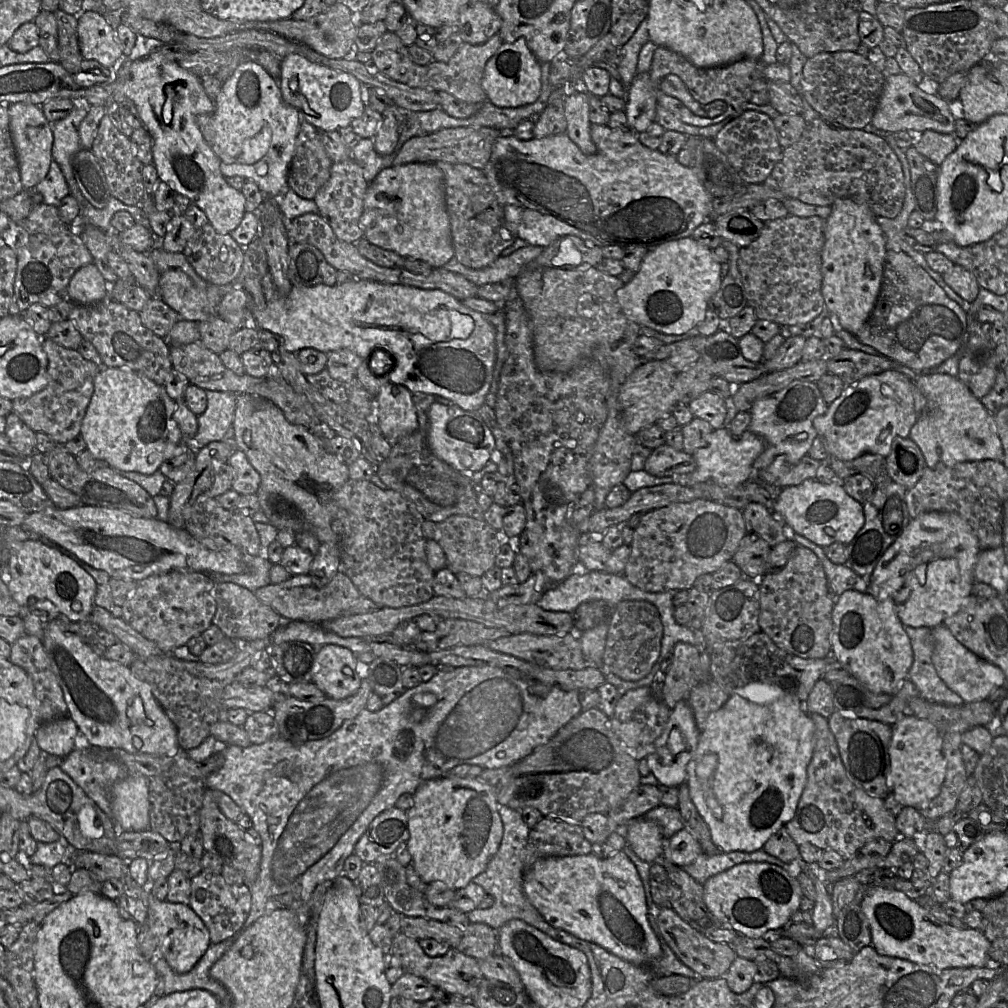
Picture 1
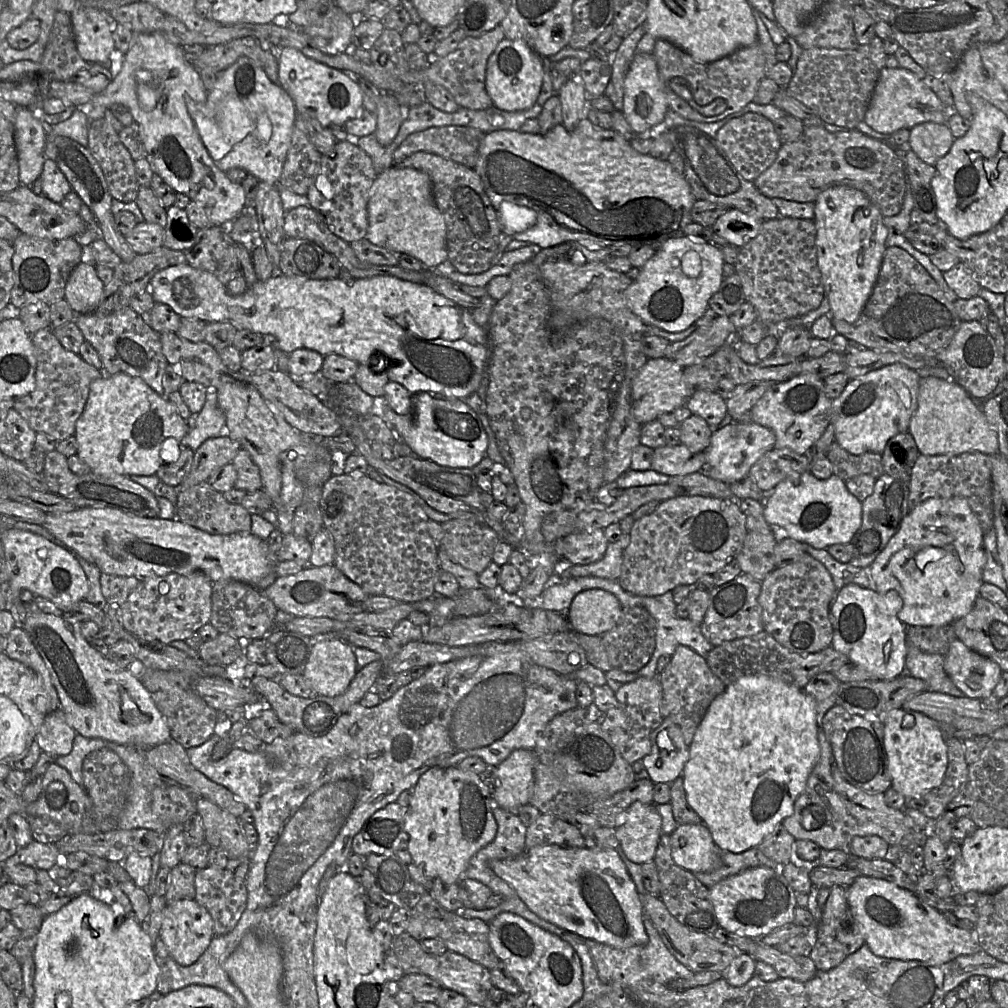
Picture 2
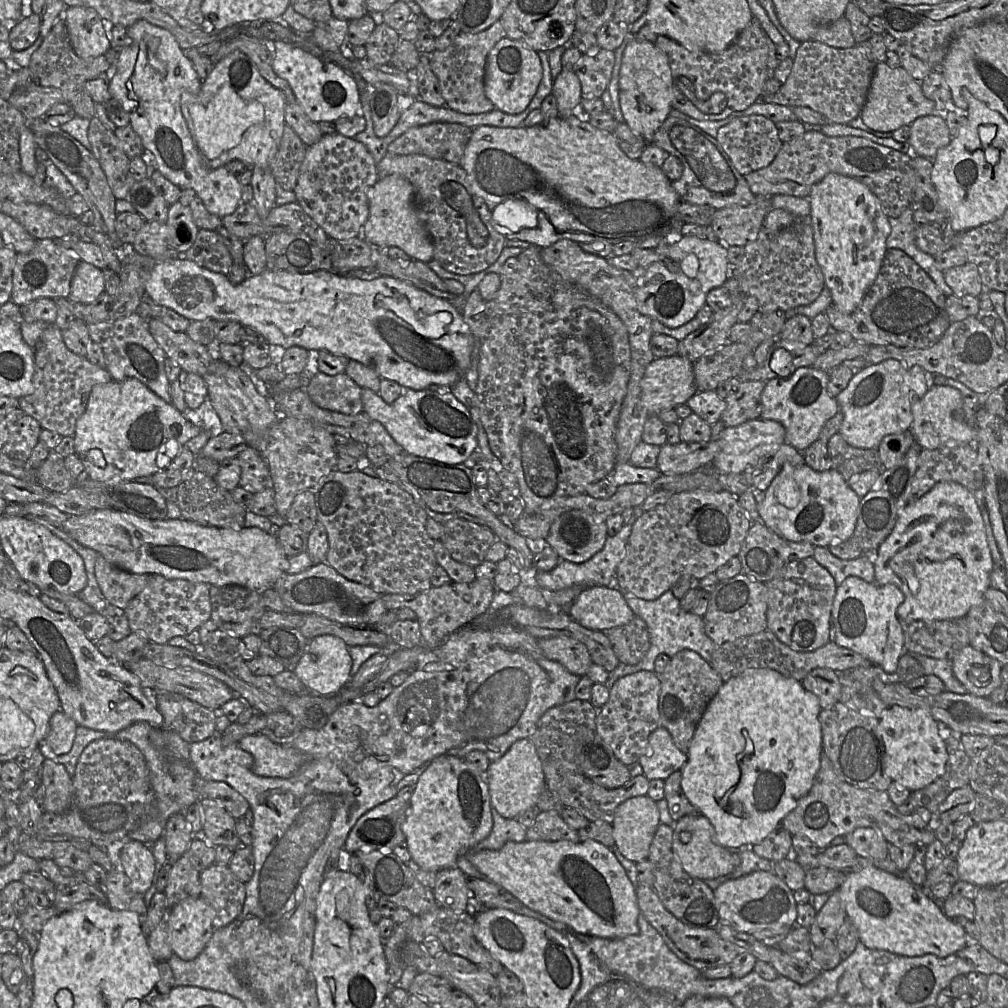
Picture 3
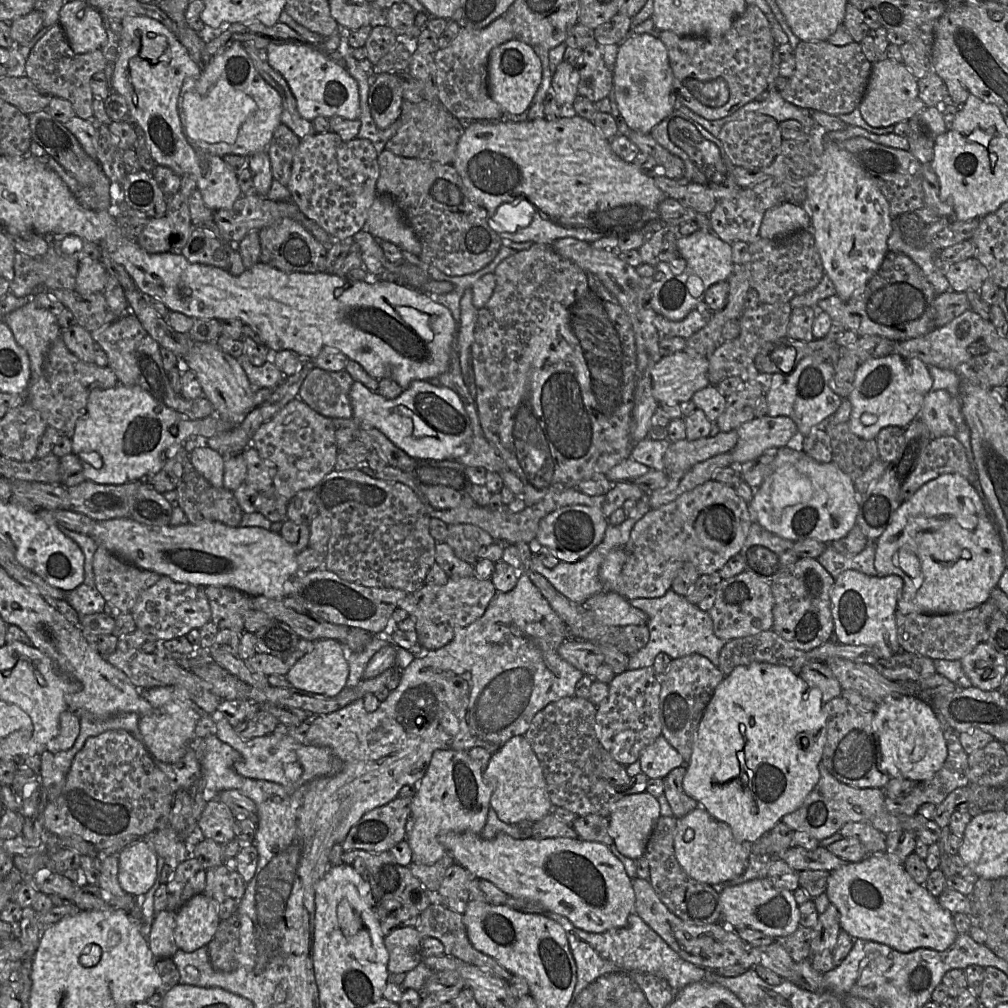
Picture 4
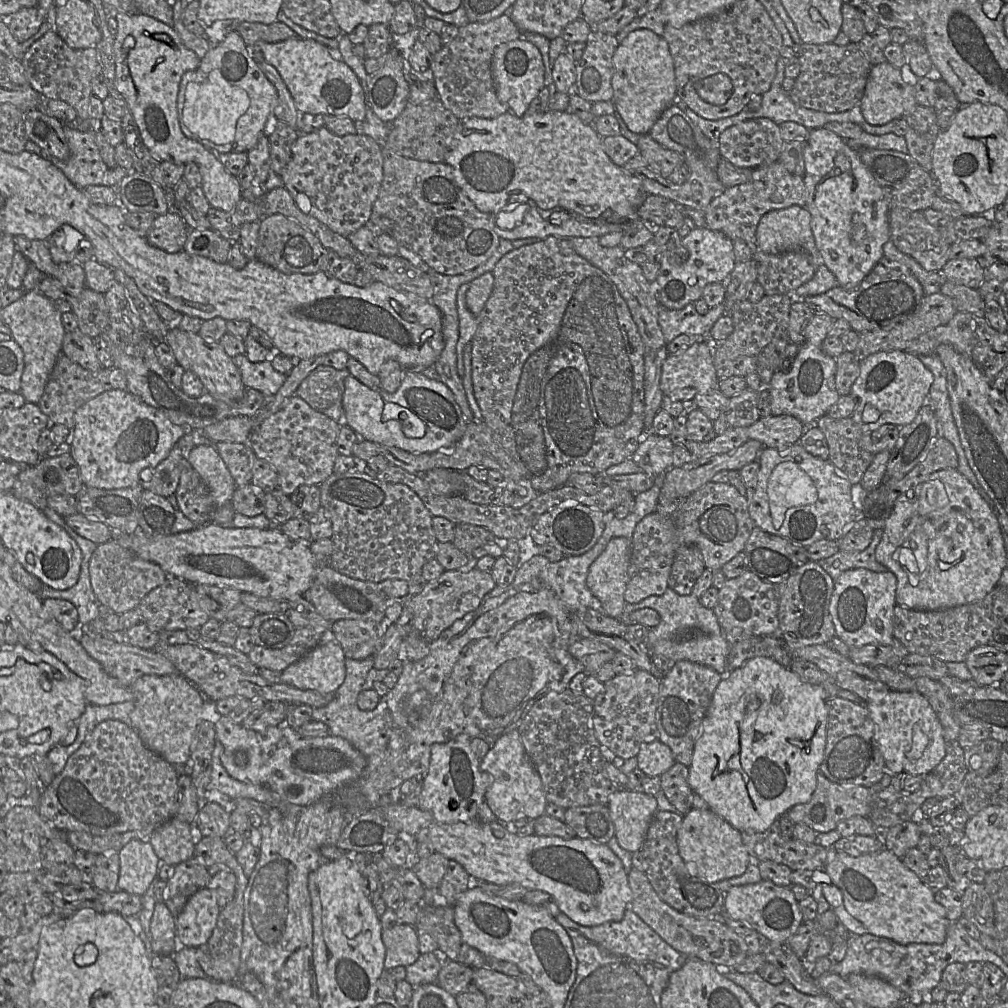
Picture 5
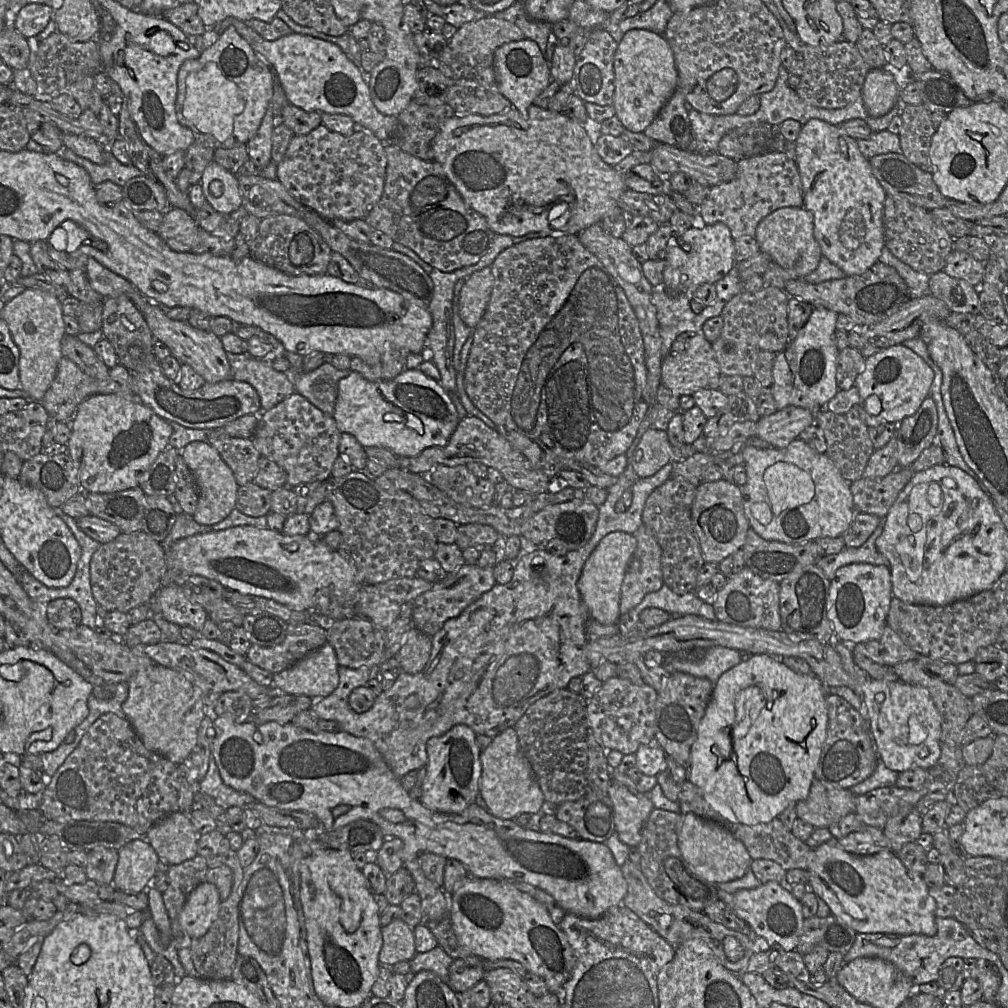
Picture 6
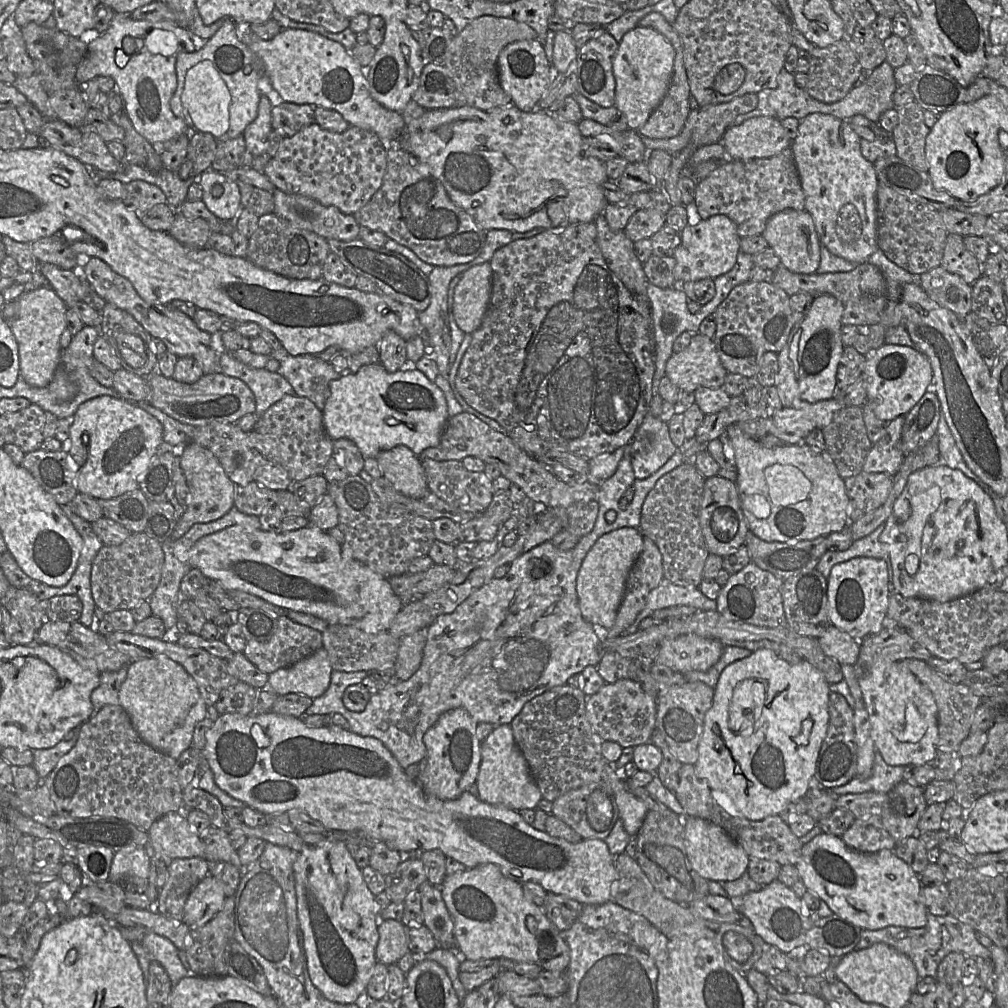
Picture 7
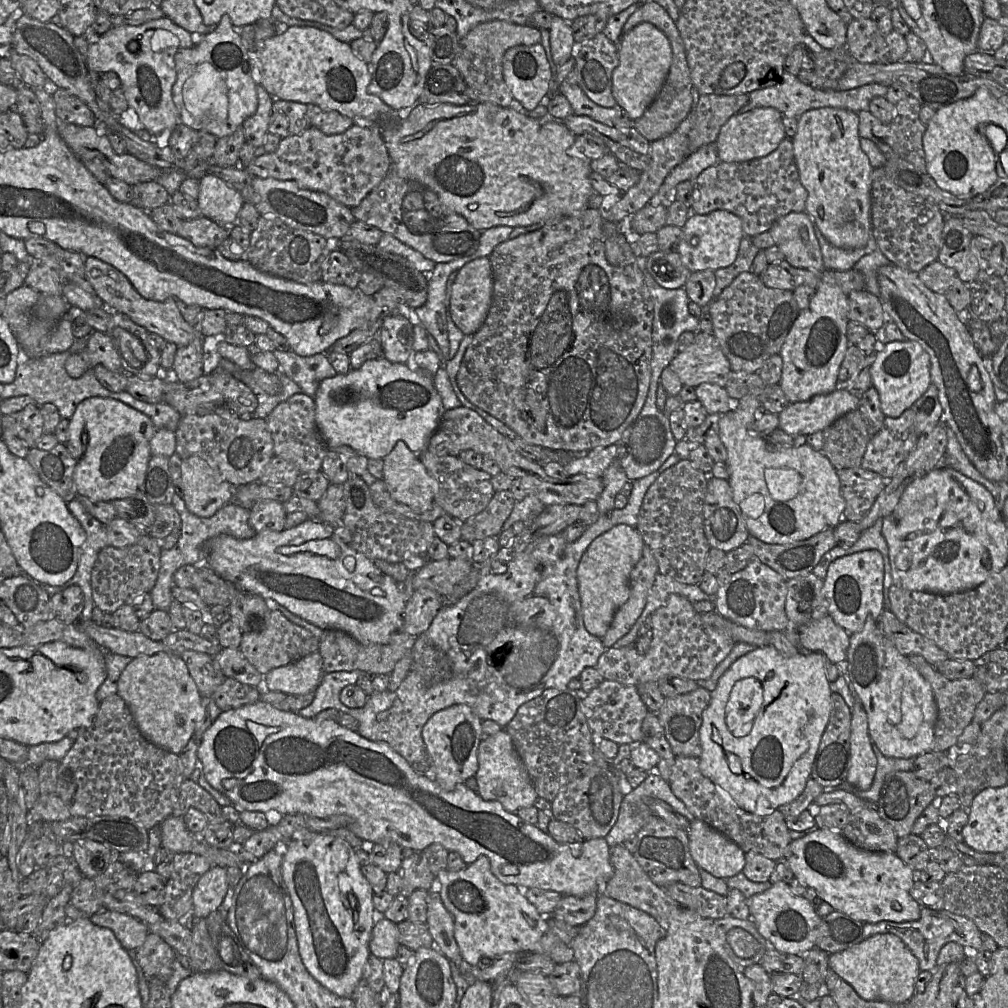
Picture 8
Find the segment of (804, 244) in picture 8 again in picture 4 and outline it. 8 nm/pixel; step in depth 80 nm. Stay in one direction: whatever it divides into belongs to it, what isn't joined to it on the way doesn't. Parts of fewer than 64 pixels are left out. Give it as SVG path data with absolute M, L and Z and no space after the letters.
M783 202L764 213L759 237L775 240L801 230L810 230L807 209L798 204Z

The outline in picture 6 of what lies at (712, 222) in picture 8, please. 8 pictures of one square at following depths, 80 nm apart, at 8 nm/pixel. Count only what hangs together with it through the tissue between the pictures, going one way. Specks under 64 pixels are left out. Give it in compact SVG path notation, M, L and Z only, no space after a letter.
M722 222L703 228L692 226L681 235L681 241L689 246L689 252L679 245L669 246L664 258L663 286L670 296L688 295L702 284L715 284L736 264L734 239L729 227Z

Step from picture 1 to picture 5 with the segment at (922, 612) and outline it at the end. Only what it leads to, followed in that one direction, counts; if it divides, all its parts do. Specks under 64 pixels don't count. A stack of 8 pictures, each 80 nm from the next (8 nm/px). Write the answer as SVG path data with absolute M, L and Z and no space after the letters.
M957 469L936 471L898 497L875 558L897 578L897 605L930 611L983 599L1007 566L996 513Z

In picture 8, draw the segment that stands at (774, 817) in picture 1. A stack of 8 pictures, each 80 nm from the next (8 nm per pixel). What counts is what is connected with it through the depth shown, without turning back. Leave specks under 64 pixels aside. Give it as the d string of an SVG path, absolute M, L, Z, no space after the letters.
M767 644L756 647L738 658L719 678L716 688L711 692L711 700L702 714L700 727L702 753L699 757L701 773L712 780L715 785L726 790L740 808L757 815L769 815L778 810L781 805L795 800L803 792L811 777L812 765L831 713L832 691L826 674L826 657L821 652L802 652L804 649L801 646L798 646L798 649L800 652L795 656L785 657L774 646Z

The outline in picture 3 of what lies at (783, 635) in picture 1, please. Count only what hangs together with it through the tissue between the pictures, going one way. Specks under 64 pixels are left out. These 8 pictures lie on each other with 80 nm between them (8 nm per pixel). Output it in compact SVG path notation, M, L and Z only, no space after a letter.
M814 557L786 563L767 586L767 629L789 648L814 651L833 641L832 605L837 584L829 571Z

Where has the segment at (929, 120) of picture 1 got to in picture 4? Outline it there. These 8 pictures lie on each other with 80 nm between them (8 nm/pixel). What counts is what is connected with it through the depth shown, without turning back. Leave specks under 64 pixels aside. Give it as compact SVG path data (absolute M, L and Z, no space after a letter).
M888 59L873 63L865 94L859 105L862 118L872 127L887 127L908 121L926 108L919 98L918 80L902 63Z

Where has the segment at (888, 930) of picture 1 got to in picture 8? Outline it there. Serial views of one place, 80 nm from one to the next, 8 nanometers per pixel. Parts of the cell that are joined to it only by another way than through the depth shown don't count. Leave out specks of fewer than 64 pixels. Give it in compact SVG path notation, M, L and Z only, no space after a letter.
M817 828L791 841L785 862L799 882L815 889L834 910L862 923L900 923L921 916L922 907L910 895L915 871L896 853L865 851L851 844L840 831Z

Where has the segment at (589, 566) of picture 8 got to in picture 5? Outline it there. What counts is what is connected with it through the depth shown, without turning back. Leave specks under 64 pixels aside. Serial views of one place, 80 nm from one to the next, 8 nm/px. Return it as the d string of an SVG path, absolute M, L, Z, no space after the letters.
M612 538L602 554L593 562L587 576L587 586L608 616L619 619L625 608L624 592L628 583L628 568L632 539Z

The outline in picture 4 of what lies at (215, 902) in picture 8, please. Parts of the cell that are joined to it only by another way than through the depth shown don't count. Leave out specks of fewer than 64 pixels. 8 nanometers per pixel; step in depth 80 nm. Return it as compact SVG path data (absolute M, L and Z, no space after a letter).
M204 893L193 896L175 913L174 938L178 949L190 953L207 946L220 921L213 899Z

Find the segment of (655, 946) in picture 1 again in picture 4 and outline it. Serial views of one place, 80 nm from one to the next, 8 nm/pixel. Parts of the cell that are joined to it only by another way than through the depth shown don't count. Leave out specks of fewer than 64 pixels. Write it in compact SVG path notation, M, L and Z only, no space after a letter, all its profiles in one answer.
M447 832L438 840L445 847L447 854L472 877L493 883L513 898L538 902L547 911L566 917L583 931L603 933L611 929L624 928L629 915L634 913L635 894L632 879L627 875L623 863L603 843L564 837L515 839L503 832L489 840L470 832Z

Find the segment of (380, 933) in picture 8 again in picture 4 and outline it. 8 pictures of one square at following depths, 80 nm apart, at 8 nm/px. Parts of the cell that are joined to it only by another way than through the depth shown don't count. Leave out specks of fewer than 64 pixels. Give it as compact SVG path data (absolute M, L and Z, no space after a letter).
M396 927L390 934L384 937L384 945L389 954L389 973L407 973L422 961L421 935L415 927Z

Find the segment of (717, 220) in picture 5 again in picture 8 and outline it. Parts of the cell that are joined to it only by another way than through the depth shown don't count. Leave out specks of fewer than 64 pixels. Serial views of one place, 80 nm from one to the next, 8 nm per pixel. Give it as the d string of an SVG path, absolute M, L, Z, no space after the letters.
M784 138L777 149L762 158L746 162L718 162L708 167L693 181L692 208L696 214L709 214L715 210L729 211L742 220L744 236L752 237L770 230L774 222L791 212L806 210L808 192L802 185L796 166L792 139Z

